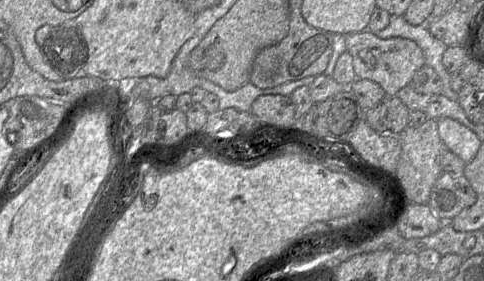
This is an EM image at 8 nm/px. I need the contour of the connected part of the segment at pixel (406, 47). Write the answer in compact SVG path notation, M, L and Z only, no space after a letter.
M368 30L351 33L345 36L347 52L352 56L353 69L357 79L367 79L380 85L386 96L394 97L403 87L410 84L414 74L425 65L424 54L421 48L412 40L395 37L380 39Z

